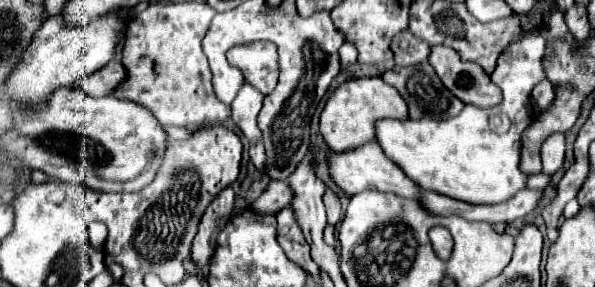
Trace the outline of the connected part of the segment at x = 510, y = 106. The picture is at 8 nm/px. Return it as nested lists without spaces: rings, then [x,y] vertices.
[[[534,31],[512,41],[498,59],[494,73],[496,85],[504,93],[504,101],[490,109],[474,109],[466,105],[460,115],[448,119],[382,119],[376,127],[376,143],[386,157],[394,161],[406,177],[426,191],[466,203],[500,203],[526,187],[528,175],[518,169],[520,135],[532,117],[526,111],[532,87],[544,79],[542,55],[544,37]]]

